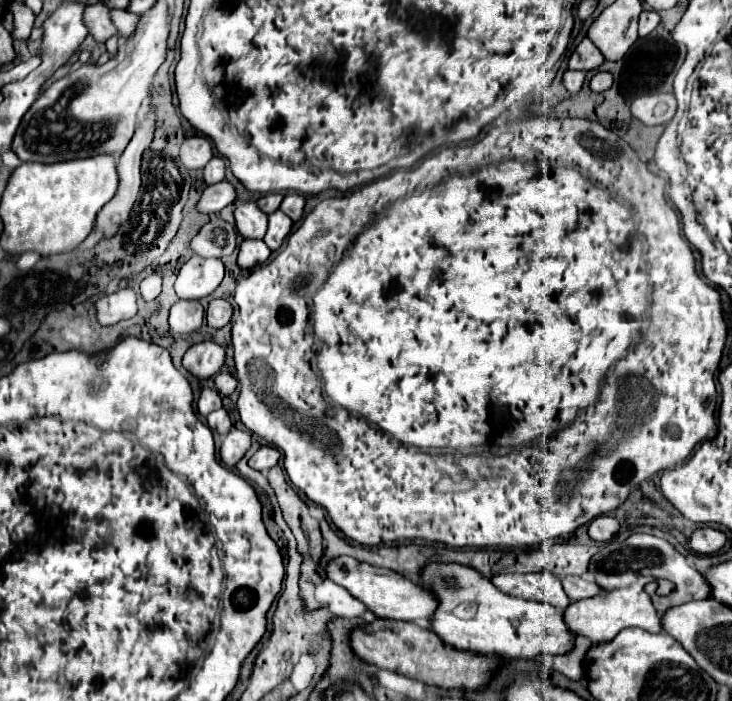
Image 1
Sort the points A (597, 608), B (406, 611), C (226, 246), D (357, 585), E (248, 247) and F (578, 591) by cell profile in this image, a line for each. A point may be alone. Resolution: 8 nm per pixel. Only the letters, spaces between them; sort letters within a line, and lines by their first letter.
A
B D
C
E
F

